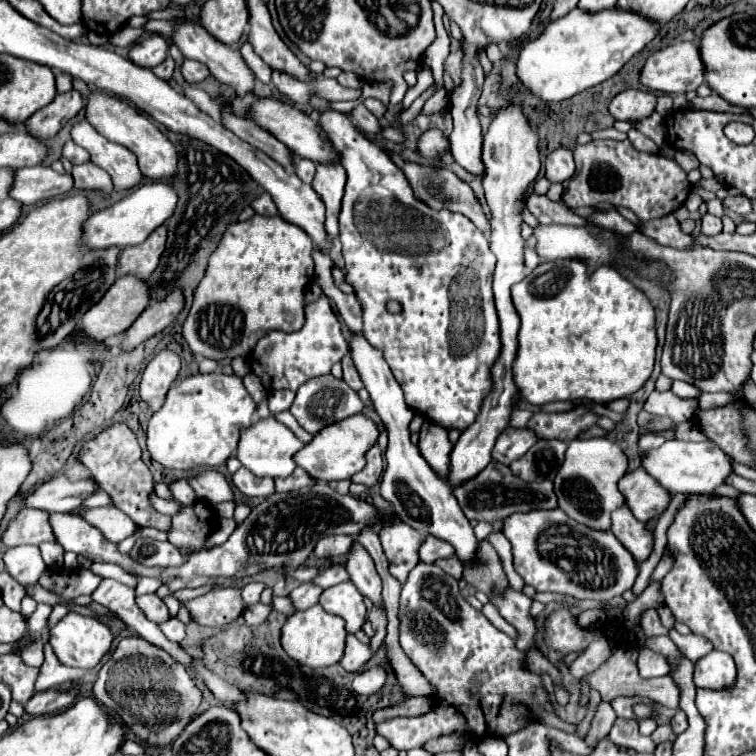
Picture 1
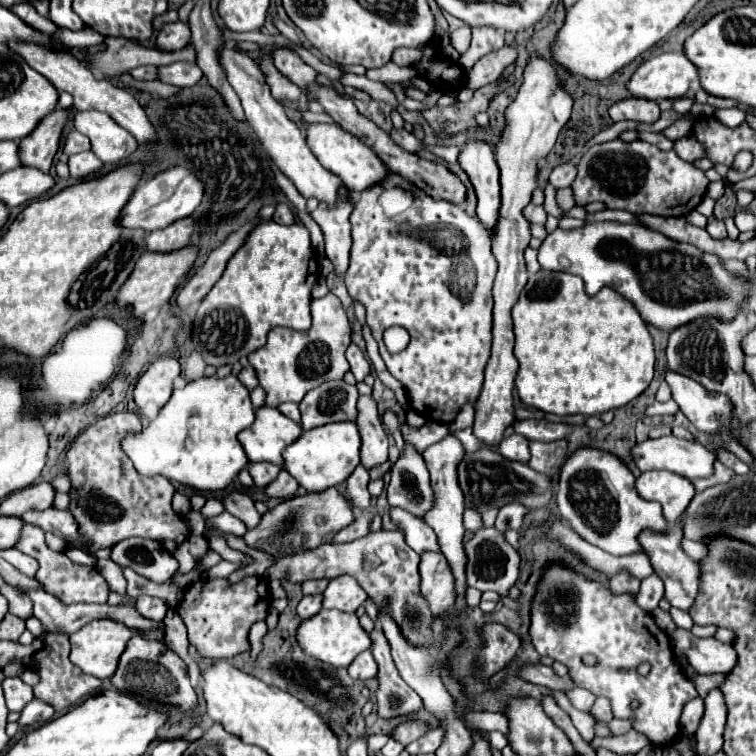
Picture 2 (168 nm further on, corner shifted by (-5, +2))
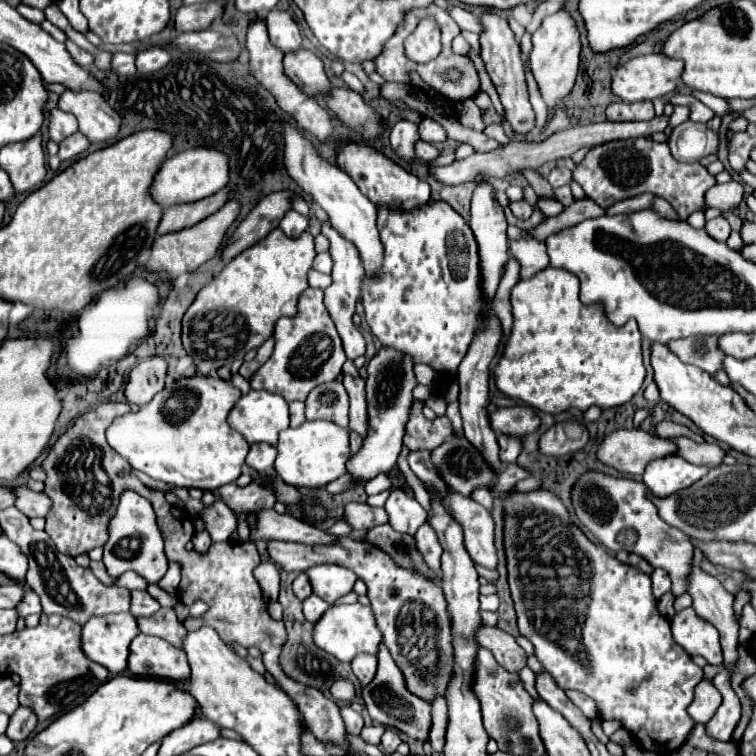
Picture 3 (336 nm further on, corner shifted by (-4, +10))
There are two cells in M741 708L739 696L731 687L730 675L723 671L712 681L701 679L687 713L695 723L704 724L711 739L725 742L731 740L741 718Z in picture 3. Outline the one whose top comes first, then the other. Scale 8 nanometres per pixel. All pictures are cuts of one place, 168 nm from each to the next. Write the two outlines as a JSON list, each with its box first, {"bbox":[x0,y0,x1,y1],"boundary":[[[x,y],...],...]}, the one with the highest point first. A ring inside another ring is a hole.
[{"bbox":[704,671,742,741],"boundary":[[[725,671],[719,672],[713,677],[714,688],[721,694],[722,702],[718,706],[715,715],[704,724],[707,735],[711,739],[719,741],[731,740],[735,726],[740,718],[742,706],[735,689],[731,687],[730,675]]]},{"bbox":[687,679,721,724],"boundary":[[[701,679],[701,683],[695,687],[694,698],[689,703],[687,713],[695,723],[705,724],[713,718],[721,702],[721,694],[714,688],[713,681]]]}]

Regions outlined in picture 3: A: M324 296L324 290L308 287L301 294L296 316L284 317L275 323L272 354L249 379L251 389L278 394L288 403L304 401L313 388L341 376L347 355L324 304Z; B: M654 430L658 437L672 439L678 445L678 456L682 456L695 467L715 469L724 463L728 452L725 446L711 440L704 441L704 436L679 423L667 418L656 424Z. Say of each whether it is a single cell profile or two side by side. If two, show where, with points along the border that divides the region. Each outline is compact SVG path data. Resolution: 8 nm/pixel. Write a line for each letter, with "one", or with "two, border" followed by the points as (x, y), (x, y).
A: one
B: two, border (672, 439), (676, 436), (686, 436), (697, 442), (703, 441)

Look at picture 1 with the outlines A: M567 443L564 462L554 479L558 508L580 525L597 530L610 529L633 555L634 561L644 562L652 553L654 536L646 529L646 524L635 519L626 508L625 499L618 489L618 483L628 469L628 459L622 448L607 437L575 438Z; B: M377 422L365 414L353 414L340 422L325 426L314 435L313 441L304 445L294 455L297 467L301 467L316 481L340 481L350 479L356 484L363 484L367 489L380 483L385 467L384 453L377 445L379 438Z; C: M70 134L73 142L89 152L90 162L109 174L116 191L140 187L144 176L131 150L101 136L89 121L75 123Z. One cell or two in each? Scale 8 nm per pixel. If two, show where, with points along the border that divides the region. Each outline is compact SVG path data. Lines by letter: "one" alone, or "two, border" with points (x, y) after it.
A: two, border (623, 505), (619, 505), (610, 513), (610, 528)
B: two, border (376, 445), (365, 454), (365, 464), (350, 479)
C: one

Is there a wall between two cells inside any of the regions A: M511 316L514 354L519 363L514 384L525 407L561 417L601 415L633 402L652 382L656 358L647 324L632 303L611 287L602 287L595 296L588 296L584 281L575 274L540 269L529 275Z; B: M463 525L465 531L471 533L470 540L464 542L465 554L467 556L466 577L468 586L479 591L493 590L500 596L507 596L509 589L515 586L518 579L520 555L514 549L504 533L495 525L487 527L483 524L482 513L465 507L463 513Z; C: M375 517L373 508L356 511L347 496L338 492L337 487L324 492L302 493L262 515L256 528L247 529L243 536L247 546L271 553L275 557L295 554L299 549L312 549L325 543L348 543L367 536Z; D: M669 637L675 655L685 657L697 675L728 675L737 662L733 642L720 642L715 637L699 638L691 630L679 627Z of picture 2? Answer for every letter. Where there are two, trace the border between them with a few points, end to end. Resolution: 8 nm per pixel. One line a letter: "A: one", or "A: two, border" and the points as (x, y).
A: one
B: one
C: two, border (356, 511), (353, 520), (348, 525), (342, 527), (330, 539), (331, 542)
D: one

